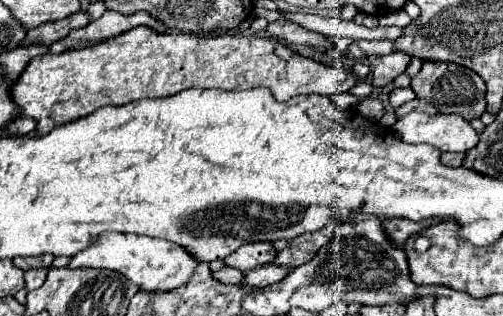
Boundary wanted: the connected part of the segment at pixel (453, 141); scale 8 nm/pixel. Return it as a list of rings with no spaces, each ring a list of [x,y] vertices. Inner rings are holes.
[[[413,111],[397,119],[393,133],[405,143],[429,143],[439,151],[467,153],[479,141],[475,129],[459,115],[425,115]]]

